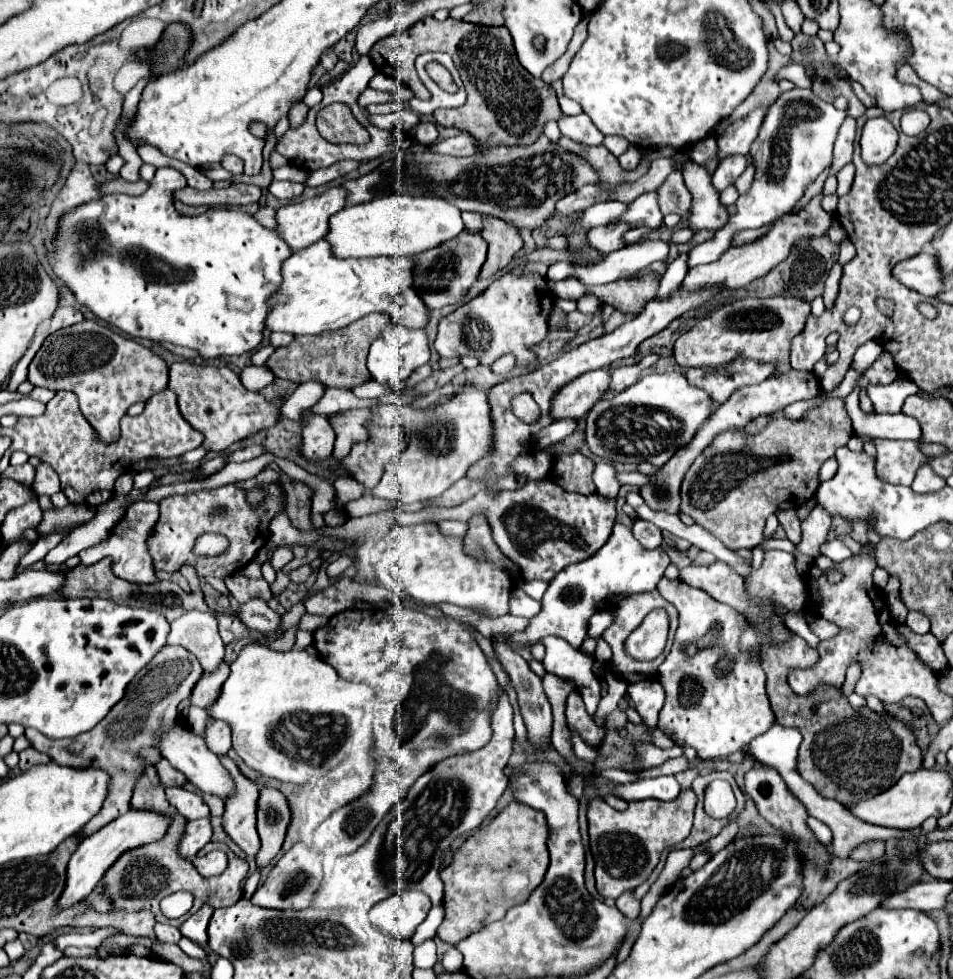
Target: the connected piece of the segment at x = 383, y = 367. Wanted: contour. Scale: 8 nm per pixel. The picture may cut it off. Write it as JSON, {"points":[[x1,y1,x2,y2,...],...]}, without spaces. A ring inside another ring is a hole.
{"points":[[393,325,391,329,383,331,381,337,371,345,369,349,369,357,367,357,367,369,371,373,371,377,381,383,381,385,387,385,389,387,389,393,393,395,399,395,405,387,405,381,409,379,409,375,429,363,429,345,427,345,427,335,425,331,407,331,399,325]]}

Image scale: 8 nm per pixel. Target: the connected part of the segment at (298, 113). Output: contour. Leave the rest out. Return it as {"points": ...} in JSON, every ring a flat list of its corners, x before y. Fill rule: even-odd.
{"points":[[303,101,295,103,295,105,291,107,291,111,289,111,289,121,291,121,291,127,301,125,301,123,305,121,305,117,307,117,307,111,309,111,309,107,307,107]]}

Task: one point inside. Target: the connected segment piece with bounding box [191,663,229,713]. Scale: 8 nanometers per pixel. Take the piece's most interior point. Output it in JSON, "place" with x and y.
{"place":[206,692]}

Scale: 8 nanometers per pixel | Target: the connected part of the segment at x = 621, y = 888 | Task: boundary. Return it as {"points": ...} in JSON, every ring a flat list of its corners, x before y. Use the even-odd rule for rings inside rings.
{"points":[[691,789,681,791,673,801,643,799,631,801,625,811,611,809,601,797,589,803,589,837,591,853,595,857,595,879,601,897,617,899,625,891,633,891,637,885,647,881,653,873,659,857,671,845,687,839,693,827,693,809,697,797]]}

